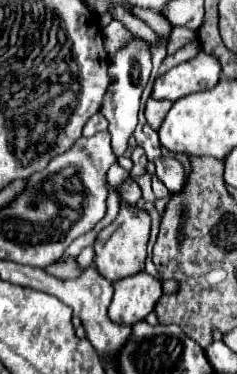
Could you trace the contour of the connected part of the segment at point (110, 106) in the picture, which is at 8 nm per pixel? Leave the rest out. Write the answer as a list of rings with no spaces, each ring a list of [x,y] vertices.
[[[134,36],[134,40],[122,48],[120,52],[116,52],[114,56],[110,56],[110,66],[108,66],[108,74],[110,74],[110,86],[102,104],[102,114],[108,118],[110,122],[110,134],[112,134],[112,150],[116,154],[116,158],[120,158],[126,148],[128,148],[128,138],[132,136],[134,128],[136,128],[136,118],[138,118],[138,106],[140,106],[140,96],[142,90],[148,84],[150,78],[150,70],[152,70],[152,62],[150,62],[150,44],[138,36]]]

